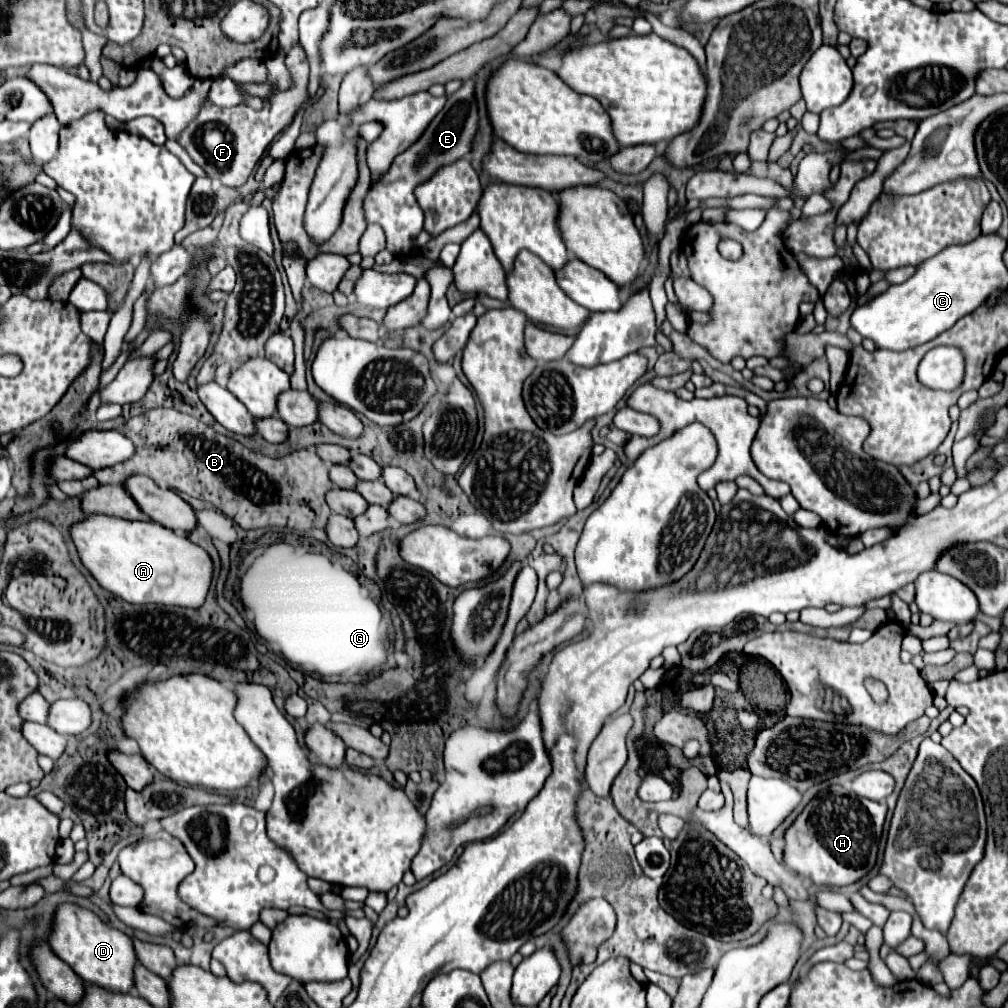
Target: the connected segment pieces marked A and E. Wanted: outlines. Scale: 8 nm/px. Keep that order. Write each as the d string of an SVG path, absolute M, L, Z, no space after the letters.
M86 516L70 526L70 536L94 580L126 602L200 608L206 600L212 582L212 560L206 550L170 528L152 520Z
M468 80L460 86L458 92L454 92L448 98L444 110L430 122L430 126L420 136L420 140L414 146L410 146L406 152L396 156L390 170L368 192L364 200L366 220L376 222L384 228L386 240L388 240L386 248L394 256L410 254L414 250L412 238L416 238L424 226L424 212L414 198L414 188L420 182L428 180L440 166L446 166L446 164L452 164L464 158L470 152L470 144L476 134L476 126L478 126L478 108L474 100L474 80Z

